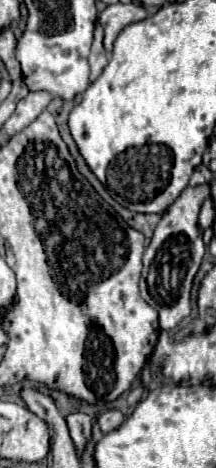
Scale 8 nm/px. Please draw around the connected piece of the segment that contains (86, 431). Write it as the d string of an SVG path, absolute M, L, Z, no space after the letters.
M71 412L67 414L67 426L69 426L69 432L71 432L71 438L77 446L77 452L83 452L87 440L91 438L91 418L83 412Z

